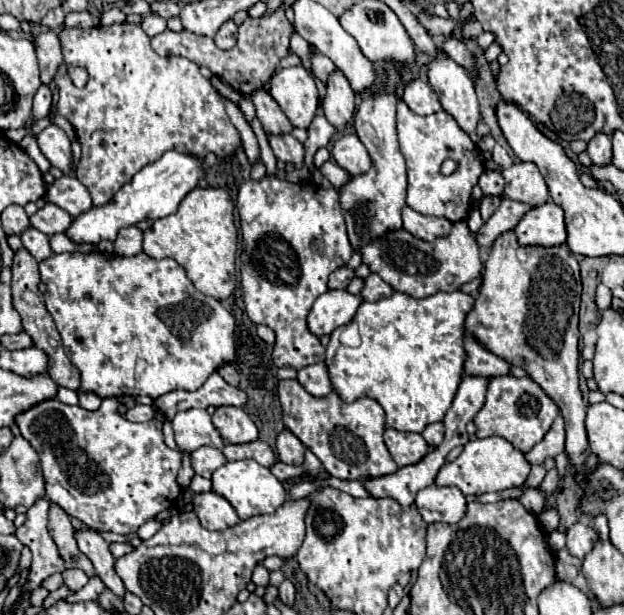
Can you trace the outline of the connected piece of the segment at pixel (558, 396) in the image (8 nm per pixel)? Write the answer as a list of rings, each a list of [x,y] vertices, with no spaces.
[[[504,232],[496,238],[492,244],[490,256],[484,262],[484,274],[482,274],[482,286],[478,292],[478,298],[474,302],[474,308],[466,316],[466,332],[472,334],[486,350],[500,356],[502,360],[510,362],[510,366],[520,366],[528,372],[528,376],[558,402],[560,414],[566,422],[566,454],[570,462],[570,472],[574,474],[580,470],[588,460],[588,438],[584,428],[586,418],[586,404],[582,400],[580,388],[578,388],[578,306],[580,306],[580,268],[574,254],[568,250],[566,244],[554,246],[554,248],[542,248],[542,246],[520,246],[516,240],[516,234]]]

